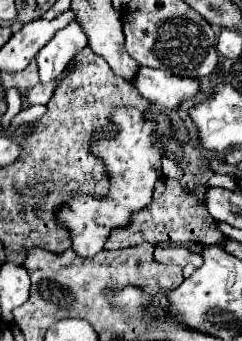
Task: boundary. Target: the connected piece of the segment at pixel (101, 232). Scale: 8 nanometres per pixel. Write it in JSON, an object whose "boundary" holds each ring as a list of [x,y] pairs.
{"boundary":[[[117,108],[115,110],[115,116],[113,116],[113,122],[117,124],[117,134],[113,138],[105,138],[105,140],[99,140],[95,146],[93,146],[93,154],[97,154],[105,166],[107,166],[107,174],[109,174],[109,194],[107,198],[93,198],[93,196],[73,196],[73,200],[69,204],[65,204],[59,212],[57,212],[57,220],[67,224],[69,230],[71,230],[71,240],[73,240],[73,250],[79,254],[79,256],[93,256],[97,252],[103,250],[103,244],[105,244],[105,238],[109,238],[109,230],[117,228],[117,226],[127,226],[129,218],[133,212],[145,208],[151,198],[153,198],[153,184],[157,182],[157,178],[161,176],[161,156],[163,152],[155,146],[155,122],[147,120],[141,112],[137,112],[135,108]]]}

